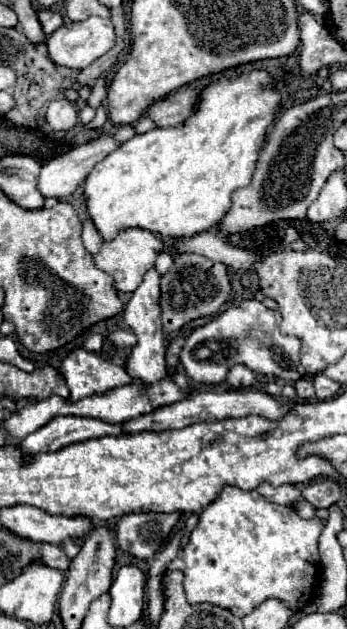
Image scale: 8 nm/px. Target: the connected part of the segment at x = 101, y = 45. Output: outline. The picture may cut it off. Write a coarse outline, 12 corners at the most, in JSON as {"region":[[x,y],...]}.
{"region":[[110,18],[46,36],[56,66],[82,70],[114,46]]}

